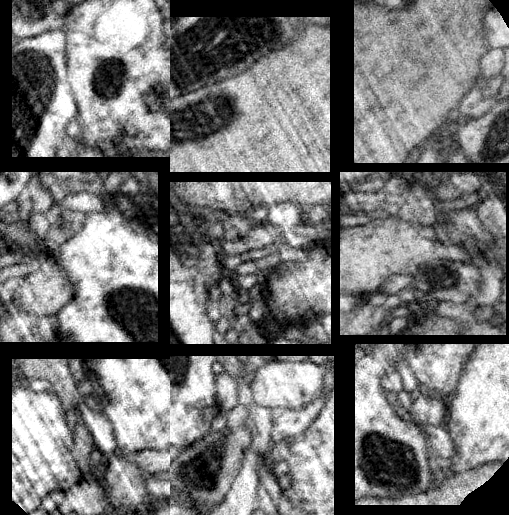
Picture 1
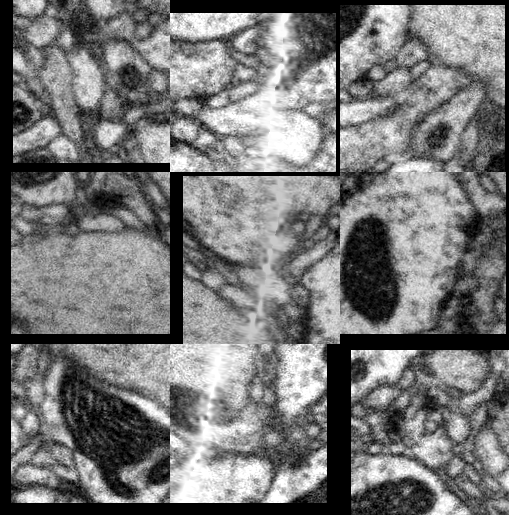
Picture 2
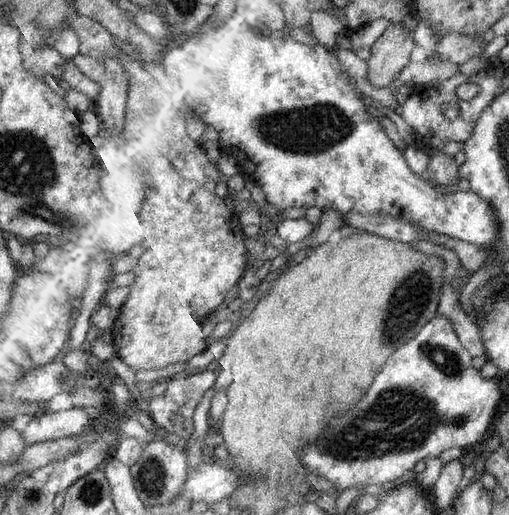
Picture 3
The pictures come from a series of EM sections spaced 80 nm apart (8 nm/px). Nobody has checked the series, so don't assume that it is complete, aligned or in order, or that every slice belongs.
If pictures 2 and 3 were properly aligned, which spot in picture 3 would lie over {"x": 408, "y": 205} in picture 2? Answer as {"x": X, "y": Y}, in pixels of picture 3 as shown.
{"x": 235, "y": 83}

